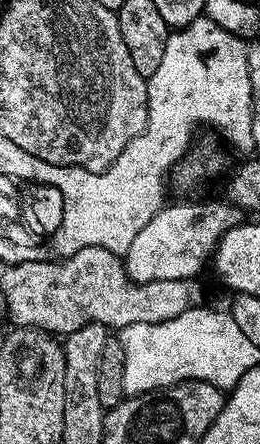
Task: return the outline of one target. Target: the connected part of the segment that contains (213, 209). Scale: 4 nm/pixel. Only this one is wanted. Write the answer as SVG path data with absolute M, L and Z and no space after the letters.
M177 200L172 204L166 204L161 207L155 216L151 216L150 222L135 236L131 248L123 256L125 272L133 282L154 282L155 280L190 280L198 277L197 273L201 269L206 269L207 263L212 259L214 252L217 251L217 245L223 240L223 236L231 228L241 225L243 221L243 212L240 208L233 205L228 200L222 202L189 202L193 200Z

